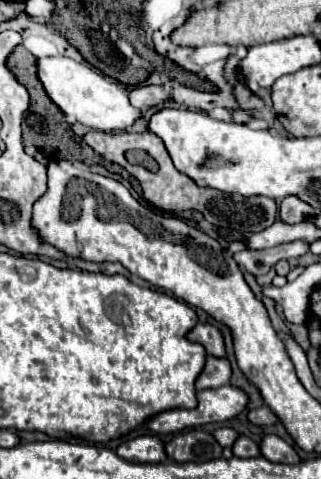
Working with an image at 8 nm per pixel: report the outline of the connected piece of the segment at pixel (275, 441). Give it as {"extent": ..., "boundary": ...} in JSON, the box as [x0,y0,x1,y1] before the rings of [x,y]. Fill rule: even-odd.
{"extent":[260,435,300,463],"boundary":[[[266,435],[260,443],[260,449],[262,455],[274,463],[300,463],[300,457],[294,447],[290,447],[284,439],[276,435]]]}

